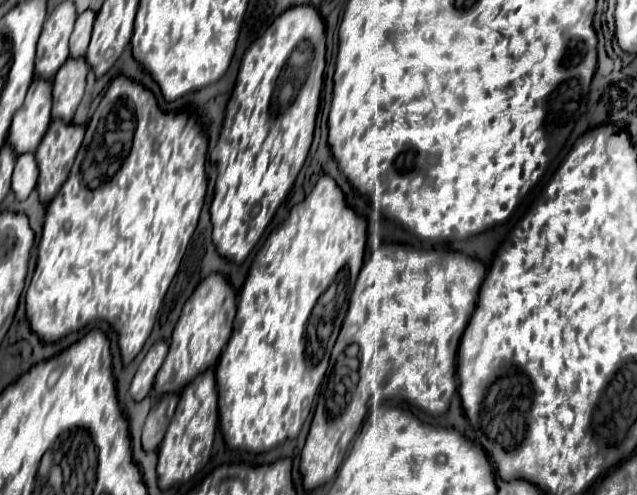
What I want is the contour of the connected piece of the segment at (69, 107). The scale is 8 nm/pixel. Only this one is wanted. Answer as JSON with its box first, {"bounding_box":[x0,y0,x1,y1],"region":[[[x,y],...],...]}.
{"bounding_box":[52,57,88,123],"region":[[[68,57],[68,61],[58,69],[52,81],[54,85],[52,117],[54,119],[64,119],[66,123],[72,121],[74,111],[84,95],[86,73],[88,73],[88,63],[84,57],[80,57],[80,61],[72,61],[72,57]]]}

